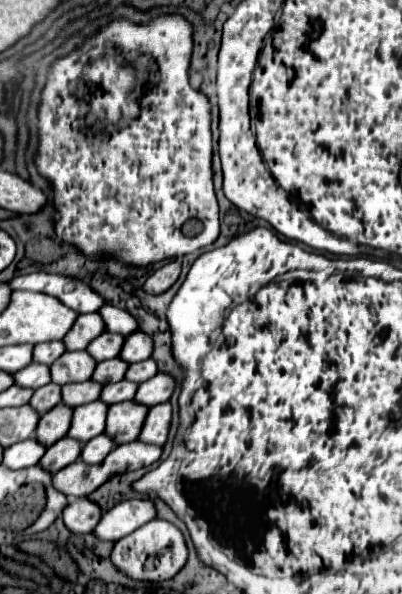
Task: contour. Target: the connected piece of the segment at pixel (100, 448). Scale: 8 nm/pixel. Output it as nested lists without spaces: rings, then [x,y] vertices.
[[[106,433],[90,439],[88,443],[84,443],[84,449],[82,449],[82,455],[80,459],[94,465],[94,463],[102,463],[104,457],[116,447],[116,443],[112,441],[112,437],[108,437]]]

